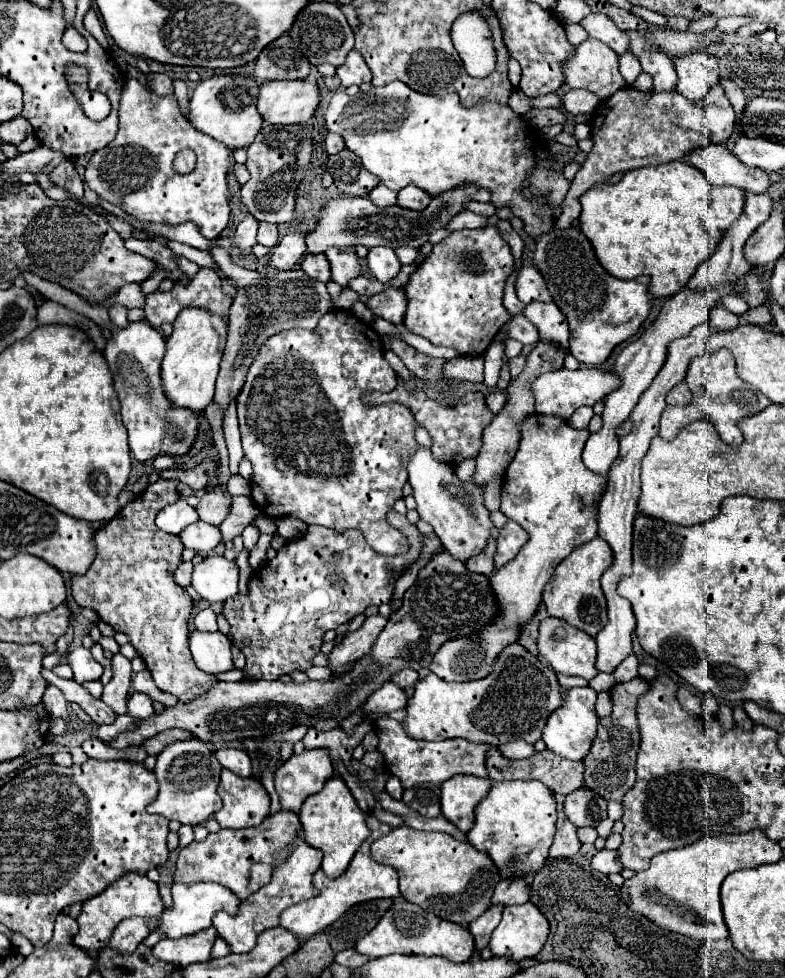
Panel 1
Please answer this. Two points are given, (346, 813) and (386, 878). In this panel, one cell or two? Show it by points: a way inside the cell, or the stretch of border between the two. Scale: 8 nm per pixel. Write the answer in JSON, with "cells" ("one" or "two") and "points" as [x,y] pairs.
{"cells":"two","points":[[321,869],[330,878],[341,876],[348,869],[352,858],[354,858],[360,846],[364,843],[364,840],[368,838]]}

